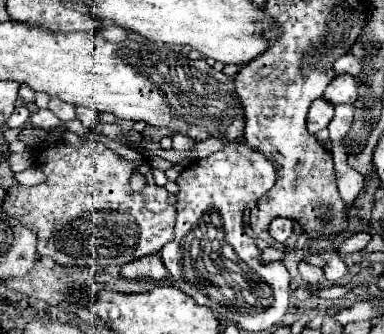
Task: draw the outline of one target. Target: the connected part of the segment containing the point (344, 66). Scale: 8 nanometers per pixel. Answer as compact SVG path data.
M346 54L346 56L342 56L342 58L338 58L338 60L334 62L334 72L336 72L336 74L350 72L350 74L358 76L358 72L362 72L362 64L360 64L360 60L358 60L356 56Z

